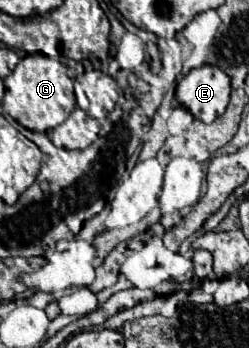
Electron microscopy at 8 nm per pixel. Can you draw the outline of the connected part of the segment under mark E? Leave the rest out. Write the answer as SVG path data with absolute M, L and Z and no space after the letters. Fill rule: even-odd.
M203 64L193 68L179 84L177 84L177 100L201 122L209 124L219 118L231 94L231 78L211 64Z

